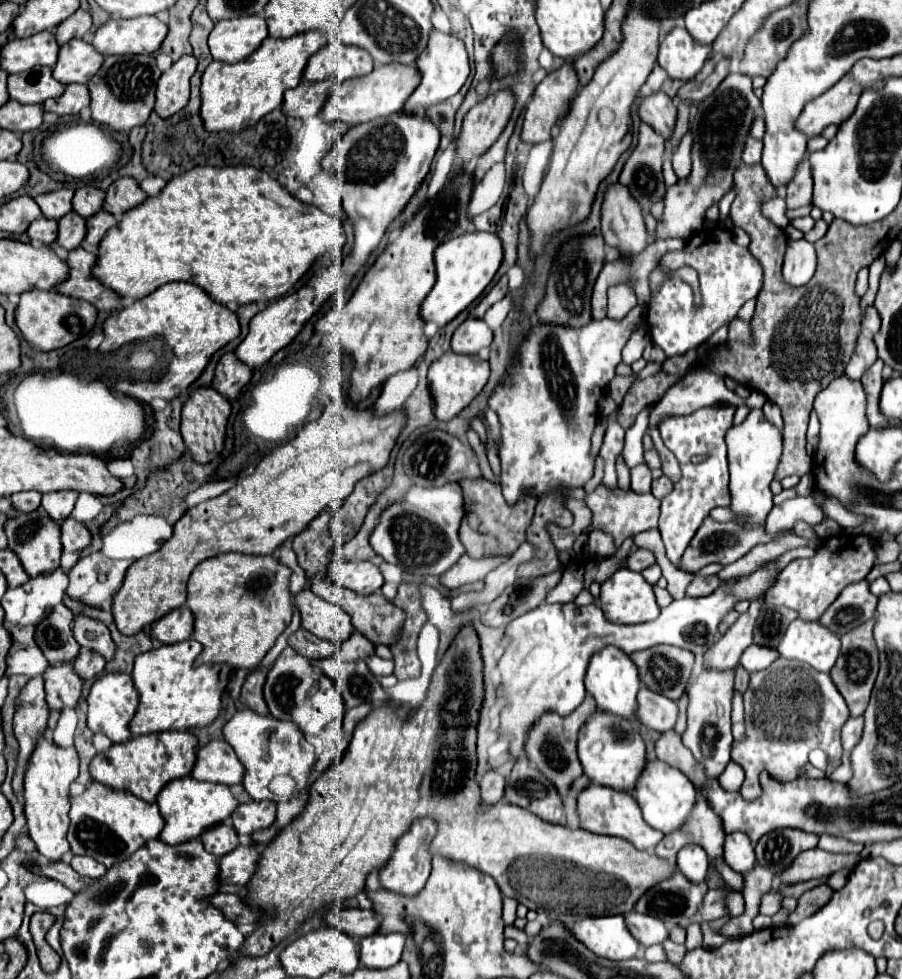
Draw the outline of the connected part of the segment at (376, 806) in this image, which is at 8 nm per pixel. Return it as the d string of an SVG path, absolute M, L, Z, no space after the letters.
M465 625L435 667L427 697L419 709L409 717L401 717L399 707L391 703L375 705L371 713L355 727L353 739L341 763L333 765L309 787L309 801L305 809L263 849L257 861L257 871L245 885L243 897L247 905L261 909L265 917L259 921L255 931L245 937L239 953L241 957L267 955L279 941L293 935L321 907L357 897L365 887L367 875L387 865L395 851L397 839L409 831L415 819L421 817L431 817L437 823L437 835L429 843L431 855L467 863L469 867L491 875L503 897L517 897L517 903L523 903L533 911L553 913L565 925L573 925L583 917L625 915L633 909L637 897L673 873L669 861L645 851L637 851L633 845L629 845L629 841L619 837L595 835L585 829L569 829L567 825L553 825L507 801L485 805L481 801L475 775L477 725L483 697L485 683L481 645L475 627Z

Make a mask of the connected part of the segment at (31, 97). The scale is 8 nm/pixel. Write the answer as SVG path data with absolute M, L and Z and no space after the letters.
M45 67L9 75L7 89L9 97L19 103L43 103L45 99L59 97L63 93L63 85L55 81L51 69Z

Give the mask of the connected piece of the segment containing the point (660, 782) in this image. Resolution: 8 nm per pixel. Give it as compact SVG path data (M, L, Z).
M647 761L645 773L641 775L641 781L635 789L635 799L643 811L643 819L661 833L673 833L685 825L689 819L689 813L693 811L693 805L697 801L697 791L693 783L675 767L669 767L661 761Z

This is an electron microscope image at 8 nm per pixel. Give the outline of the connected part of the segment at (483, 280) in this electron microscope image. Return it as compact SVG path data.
M483 231L465 233L447 243L441 243L435 249L437 281L421 305L421 319L425 323L433 321L437 327L447 325L485 291L485 287L491 283L493 275L497 273L501 259L503 259L501 239L493 233L483 233Z

